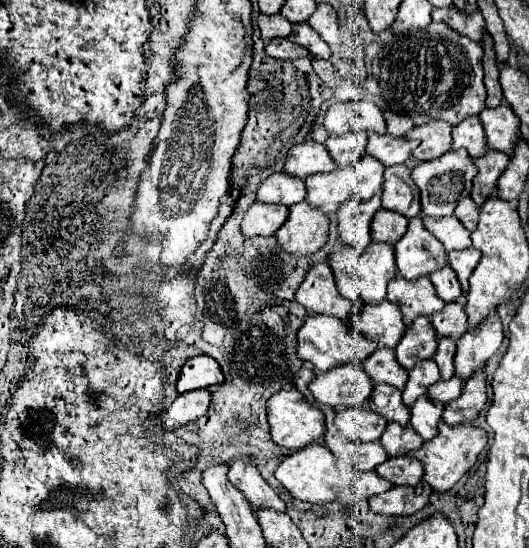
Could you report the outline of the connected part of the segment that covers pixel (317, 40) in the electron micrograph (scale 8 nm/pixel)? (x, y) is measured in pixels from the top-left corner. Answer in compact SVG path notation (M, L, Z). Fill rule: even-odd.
M305 22L305 24L299 24L299 26L293 26L293 34L289 36L291 42L307 48L315 58L323 58L327 60L331 56L331 50L327 46L327 42L321 40L321 36Z

